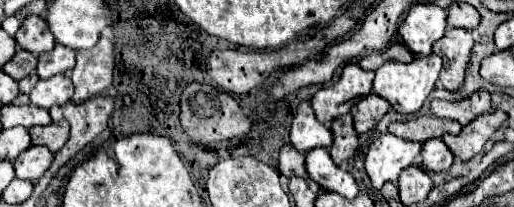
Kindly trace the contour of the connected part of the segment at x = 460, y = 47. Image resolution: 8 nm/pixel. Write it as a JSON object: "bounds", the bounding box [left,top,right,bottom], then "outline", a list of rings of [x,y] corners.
{"bounds":[433,28,473,92],"outline":[[[451,28],[433,44],[433,52],[443,58],[443,70],[439,82],[445,90],[455,92],[465,80],[469,54],[473,48],[473,36],[469,30]]]}

